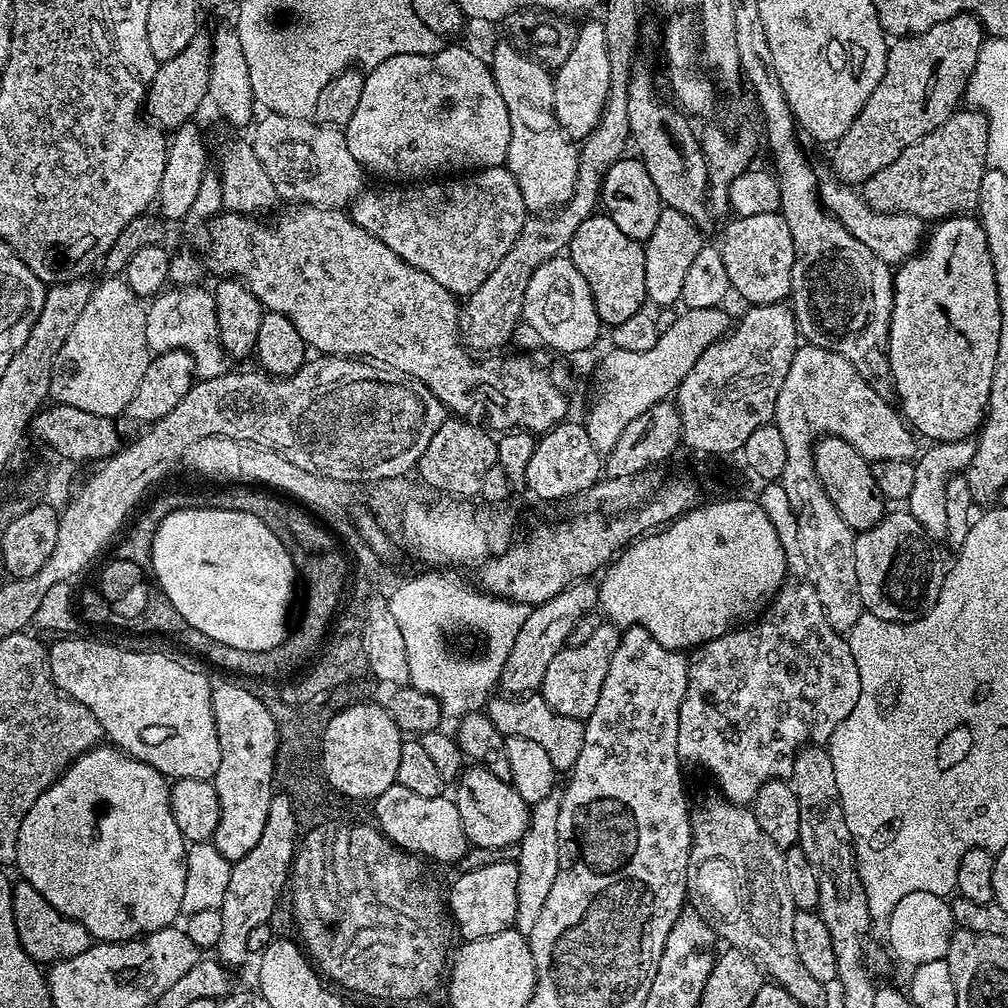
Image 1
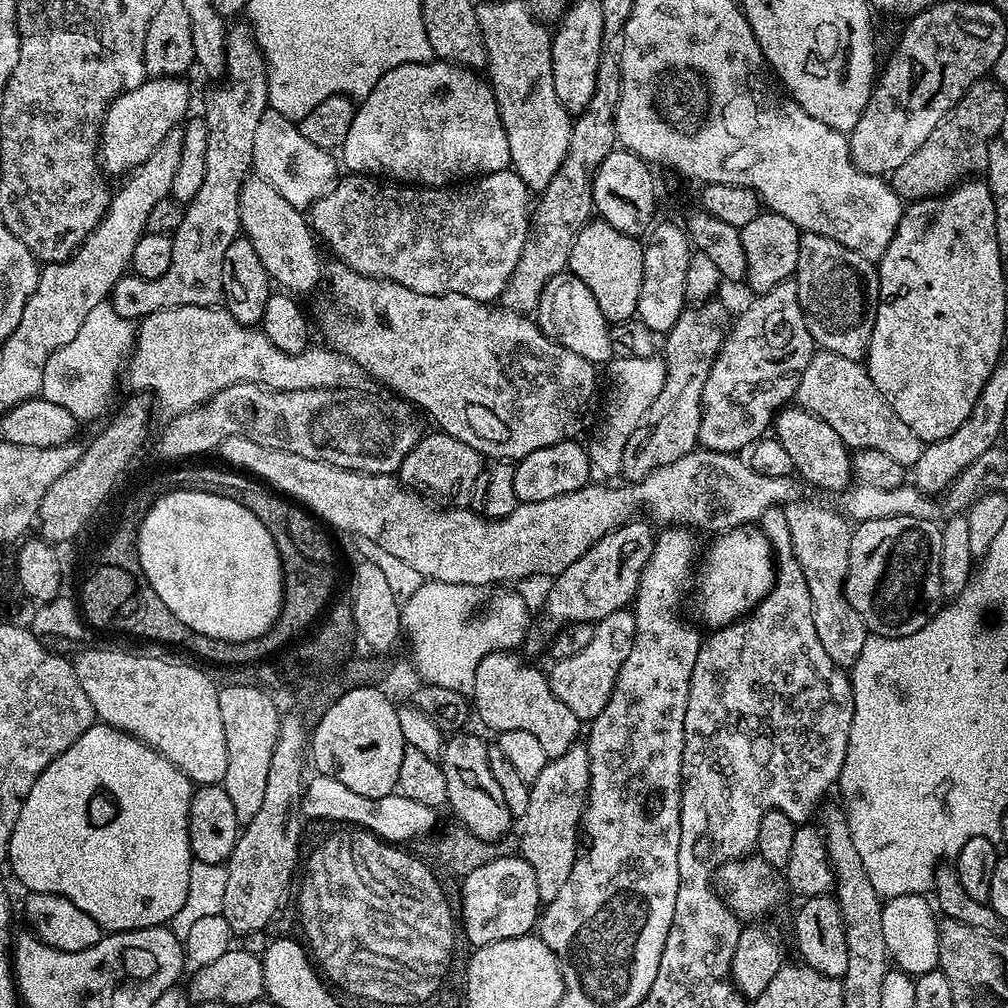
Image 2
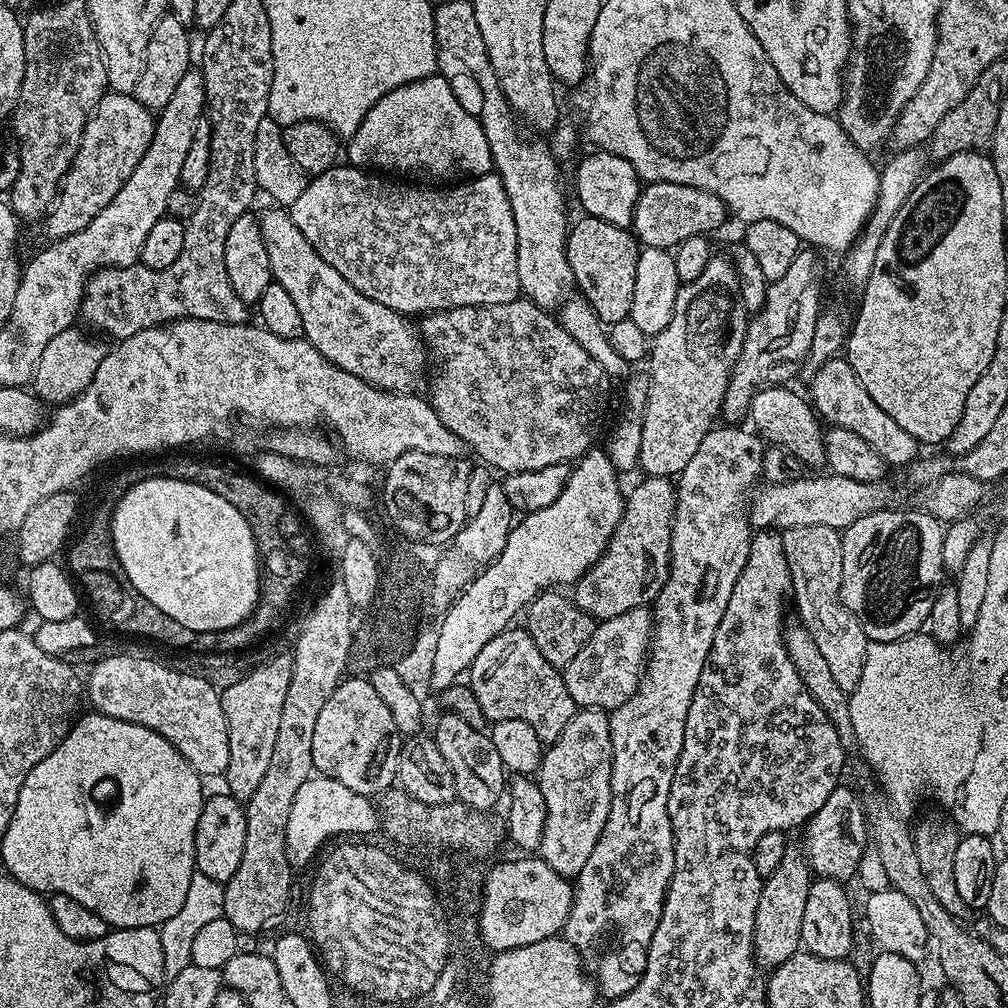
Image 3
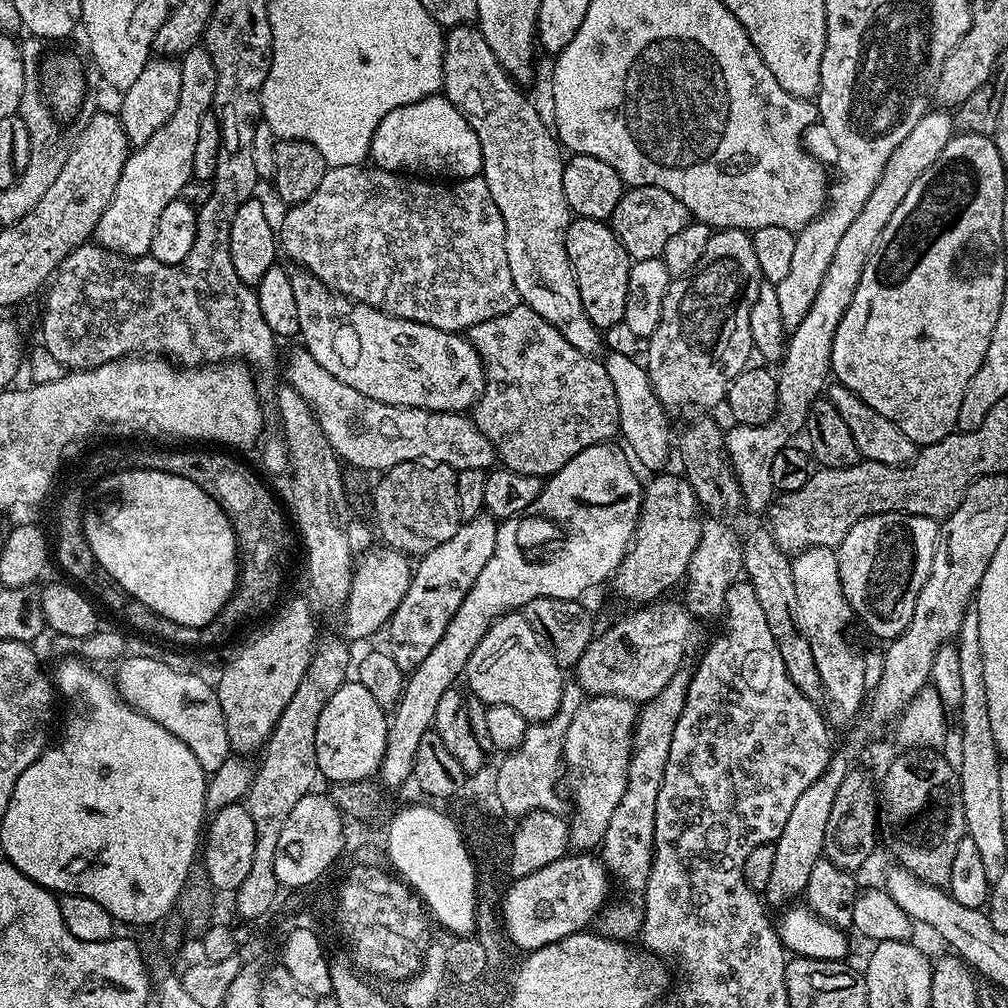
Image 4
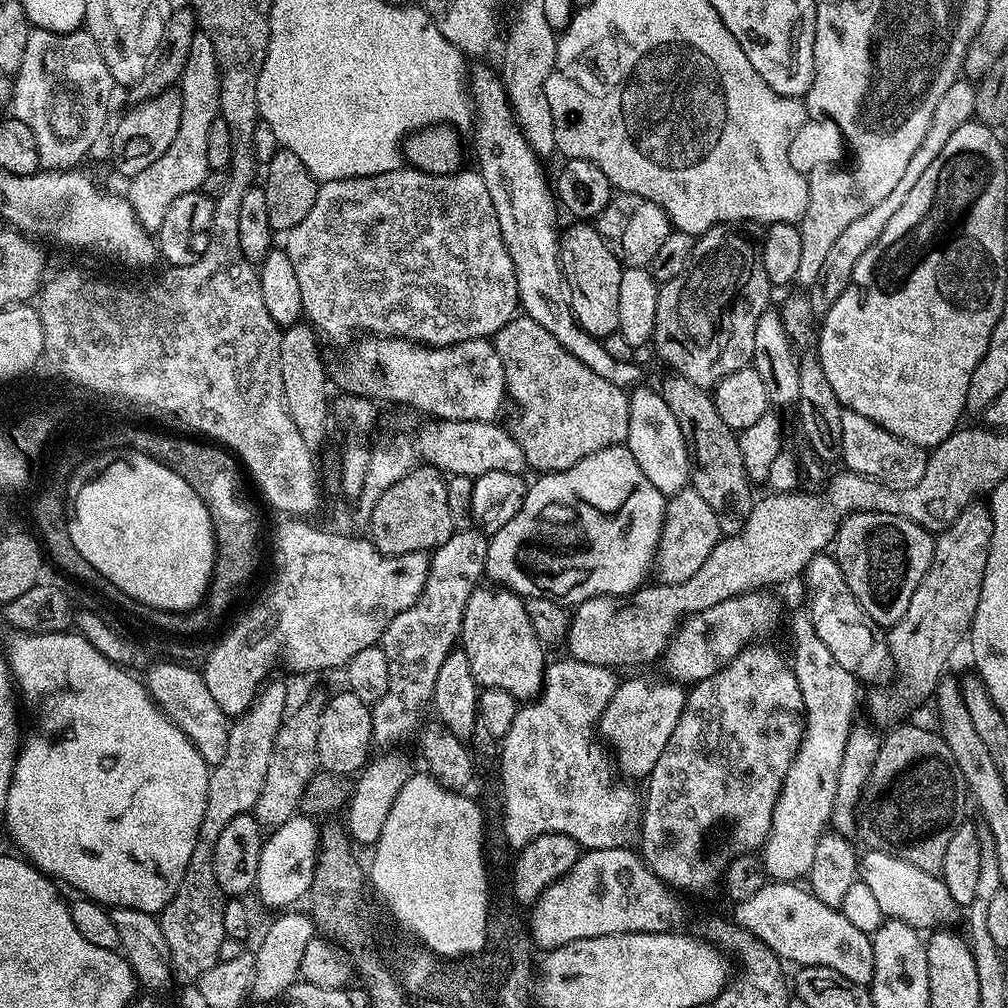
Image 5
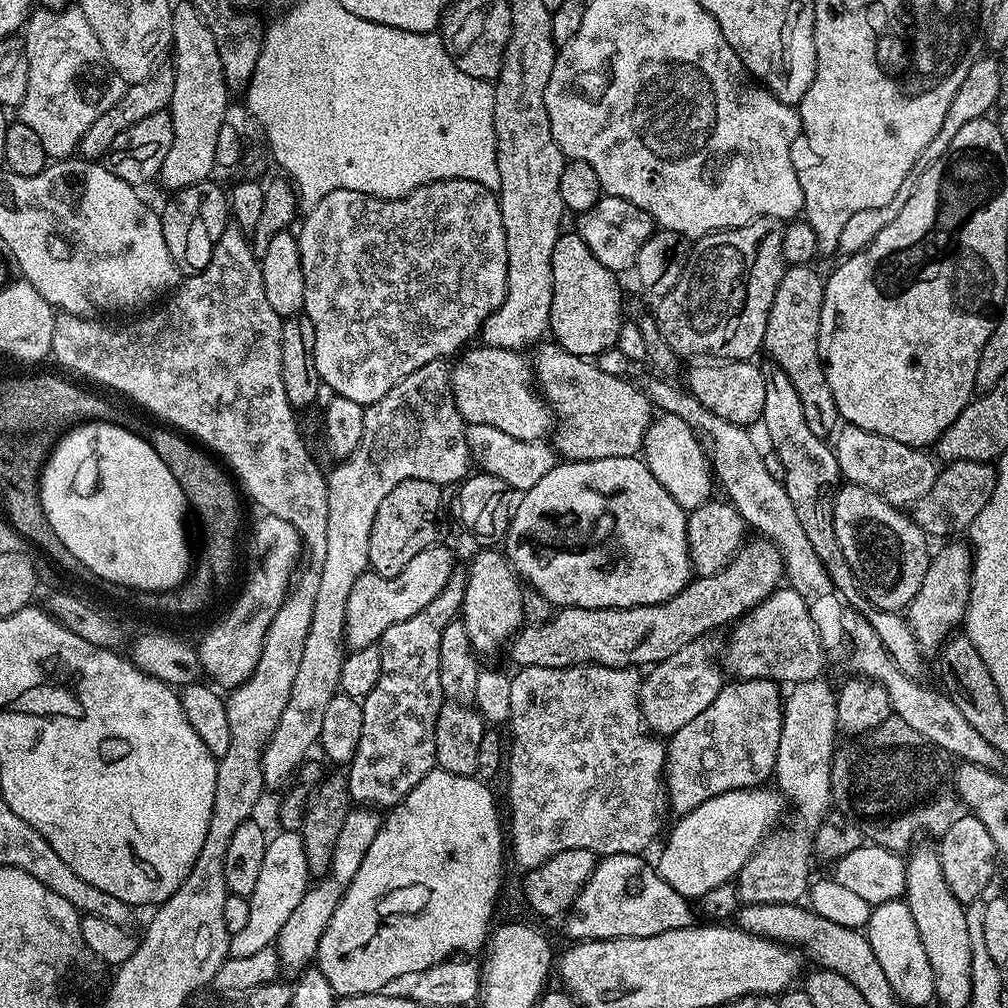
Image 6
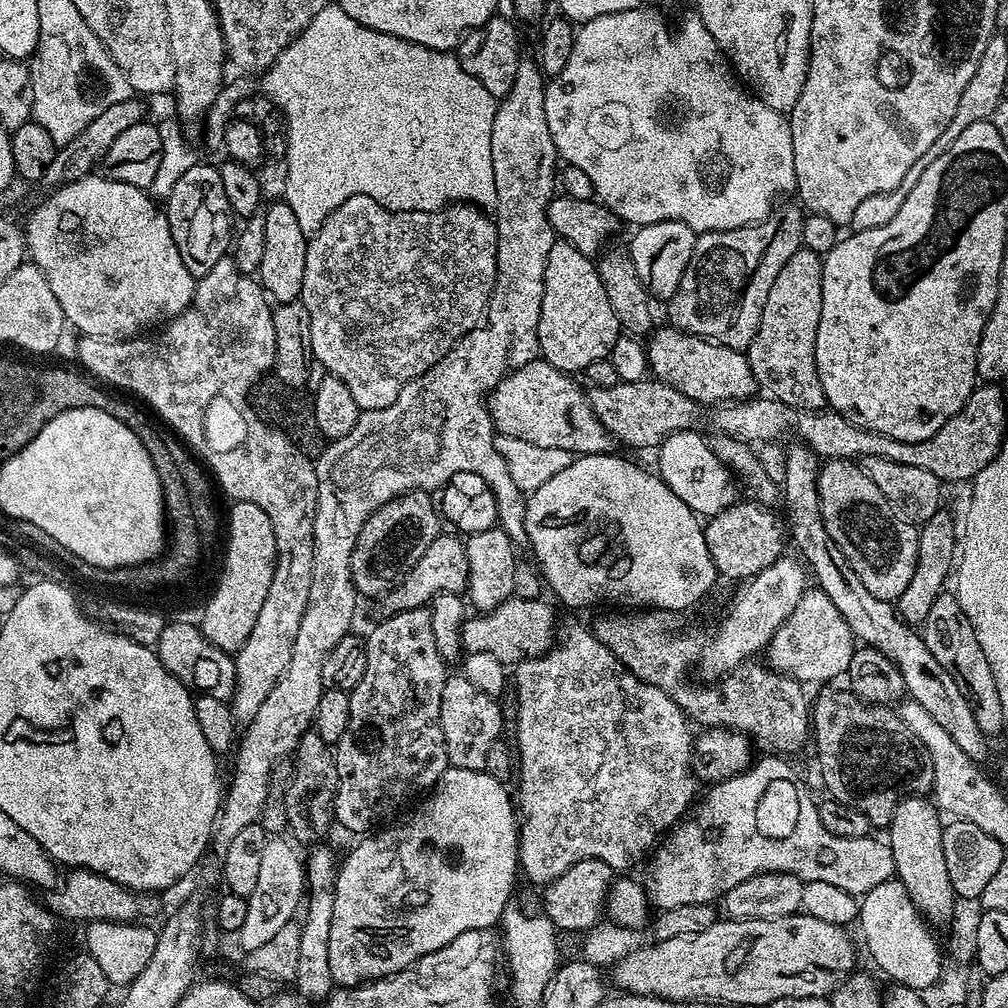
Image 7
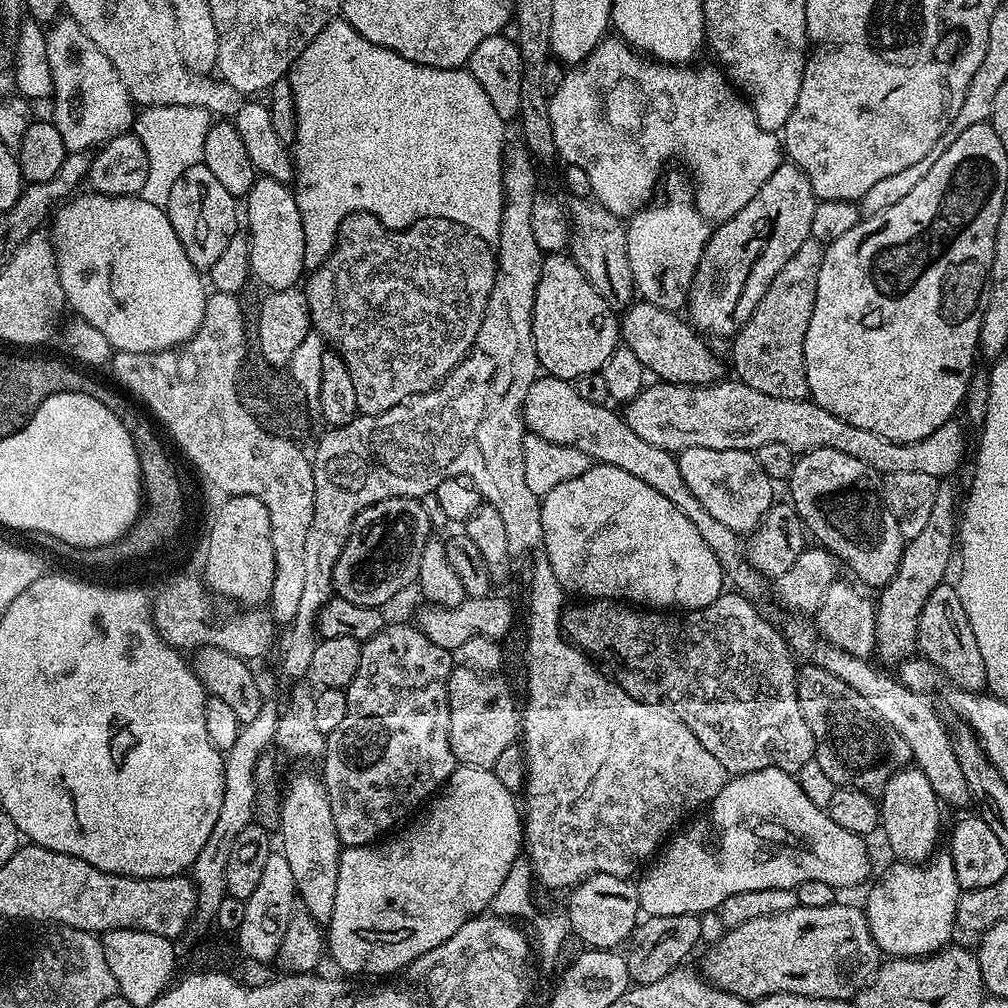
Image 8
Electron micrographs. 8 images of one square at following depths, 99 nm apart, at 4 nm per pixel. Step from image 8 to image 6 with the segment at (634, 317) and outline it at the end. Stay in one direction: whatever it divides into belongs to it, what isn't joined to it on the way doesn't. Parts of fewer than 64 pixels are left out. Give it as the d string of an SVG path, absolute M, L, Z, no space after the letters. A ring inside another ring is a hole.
M730 360L727 362L696 362L688 372L686 388L706 410L726 418L726 422L752 426L762 414L766 399L766 382L763 367L752 360Z

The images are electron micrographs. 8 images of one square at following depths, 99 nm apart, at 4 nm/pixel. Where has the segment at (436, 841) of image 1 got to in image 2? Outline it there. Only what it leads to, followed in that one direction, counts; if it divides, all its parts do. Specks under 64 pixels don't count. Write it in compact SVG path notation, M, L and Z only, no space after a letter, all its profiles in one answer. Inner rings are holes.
M313 775L307 781L306 787L302 793L302 812L305 817L313 816L316 820L345 820L343 823L348 826L359 826L389 842L404 842L400 840L416 840L419 836L424 836L436 824L437 809L430 806L422 806L422 802L413 802L411 798L399 794L383 796L375 800L366 798L362 794L354 794L354 790L346 790L342 782L338 782L329 776Z

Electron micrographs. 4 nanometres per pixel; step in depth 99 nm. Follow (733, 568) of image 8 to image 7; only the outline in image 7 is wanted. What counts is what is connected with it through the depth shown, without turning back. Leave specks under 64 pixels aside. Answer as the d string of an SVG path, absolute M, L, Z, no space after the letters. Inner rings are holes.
M542 358L531 360L526 366L515 368L490 393L488 413L497 433L508 438L522 438L534 446L547 446L573 454L589 456L599 452L611 453L618 442L598 422L588 401L588 392L575 384L569 373L550 366Z

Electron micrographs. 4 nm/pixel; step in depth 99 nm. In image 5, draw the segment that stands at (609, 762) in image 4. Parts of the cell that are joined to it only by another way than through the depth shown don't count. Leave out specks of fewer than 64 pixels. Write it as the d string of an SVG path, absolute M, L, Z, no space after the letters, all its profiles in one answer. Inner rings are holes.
M668 678L663 679L617 683L616 693L610 698L600 719L599 735L607 741L611 751L618 757L619 771L629 772L624 773L629 777L644 778L654 770L654 762L662 758L662 750L666 750L666 742L670 742L670 734L674 734L674 726L678 726L678 718L682 718L686 699L685 685Z

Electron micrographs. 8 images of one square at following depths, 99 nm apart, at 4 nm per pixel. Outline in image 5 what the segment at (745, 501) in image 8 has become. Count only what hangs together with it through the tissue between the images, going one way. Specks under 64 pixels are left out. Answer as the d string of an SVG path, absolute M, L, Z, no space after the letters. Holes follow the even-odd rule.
M637 386L631 389L628 397L630 406L630 430L626 446L630 454L634 454L634 462L638 462L642 474L650 478L653 486L666 498L678 494L690 484L690 445L682 438L682 430L678 430L678 418L674 418L670 406L660 397L655 387Z

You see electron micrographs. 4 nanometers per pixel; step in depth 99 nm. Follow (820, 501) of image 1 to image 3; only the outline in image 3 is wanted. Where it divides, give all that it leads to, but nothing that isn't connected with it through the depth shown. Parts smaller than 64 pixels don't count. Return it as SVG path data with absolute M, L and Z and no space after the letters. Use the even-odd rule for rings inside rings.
M847 359L826 361L817 372L811 373L810 380L810 403L829 425L850 430L853 434L858 434L858 438L870 442L870 446L874 446L874 450L878 450L878 454L884 459L885 465L913 463L911 460L915 458L916 448L918 449L917 440L906 434L906 430L902 430L902 426L898 426L898 422L894 422L894 418L890 418L890 414L886 414L886 410L882 410L882 406L878 406L878 402L874 402L870 394L866 394L866 386L858 382L858 374L854 374ZM798 526L783 529L786 562L792 575L791 599L796 599L799 623L814 638L834 682L838 682L841 692L852 693L862 678L862 666L870 643L862 630L858 618L846 610L840 600L842 586L842 542L841 533L830 526Z

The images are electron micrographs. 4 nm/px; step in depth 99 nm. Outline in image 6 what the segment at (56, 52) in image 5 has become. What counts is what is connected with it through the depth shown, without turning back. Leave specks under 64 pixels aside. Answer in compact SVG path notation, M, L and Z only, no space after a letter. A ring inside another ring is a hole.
M40 6L33 9L22 39L30 66L30 80L27 82L26 98L18 109L19 121L30 126L42 139L43 149L51 159L67 159L77 151L83 134L94 124L95 119L121 100L126 87L124 79L110 66L98 36L79 7L69 6L59 10Z

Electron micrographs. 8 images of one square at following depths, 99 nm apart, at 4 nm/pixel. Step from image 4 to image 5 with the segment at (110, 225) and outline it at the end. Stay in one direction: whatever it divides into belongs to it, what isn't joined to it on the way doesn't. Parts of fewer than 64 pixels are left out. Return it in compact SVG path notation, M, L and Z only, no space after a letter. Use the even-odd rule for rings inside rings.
M198 34L190 42L190 58L186 58L178 91L182 98L182 122L178 122L174 142L170 142L170 148L158 158L158 162L150 162L142 174L127 181L126 199L136 211L144 229L153 234L159 233L166 219L166 210L170 210L174 198L187 192L201 191L210 170L206 162L206 141L210 126L220 114L220 67L214 46L210 46L210 38Z

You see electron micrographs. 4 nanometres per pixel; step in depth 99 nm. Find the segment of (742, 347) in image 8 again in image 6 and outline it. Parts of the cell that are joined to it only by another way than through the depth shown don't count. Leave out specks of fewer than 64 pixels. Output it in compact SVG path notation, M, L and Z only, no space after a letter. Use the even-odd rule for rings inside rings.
M794 264L785 267L782 278L778 282L778 290L774 290L774 302L770 306L770 314L766 318L766 334L764 335L765 353L769 352L771 363L778 364L780 369L794 382L794 390L798 390L798 398L802 398L802 410L806 413L806 423L814 434L825 438L831 437L841 423L840 411L836 409L834 394L830 394L830 382L826 382L826 370L820 360L820 323L822 322L822 302L824 301L825 277L815 272L815 267L806 264Z

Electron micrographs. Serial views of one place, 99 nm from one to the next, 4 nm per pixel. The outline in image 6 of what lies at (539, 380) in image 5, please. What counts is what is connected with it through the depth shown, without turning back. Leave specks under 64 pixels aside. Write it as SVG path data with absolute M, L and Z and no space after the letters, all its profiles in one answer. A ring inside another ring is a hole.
M540 342L535 345L534 351L536 353L530 356L530 367L534 373L535 383L538 385L538 391L541 396L544 397L545 404L552 409L554 420L554 447L561 457L565 461L570 460L597 460L598 458L626 458L627 456L635 456L644 447L644 439L646 438L646 430L652 425L654 419L654 405L651 400L648 399L648 395L643 390L643 387L639 383L631 384L631 379L623 376L615 376L614 374L606 374L600 368L597 368L595 363L591 359L575 356L570 354L561 348L559 344L555 342Z

